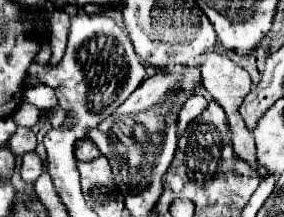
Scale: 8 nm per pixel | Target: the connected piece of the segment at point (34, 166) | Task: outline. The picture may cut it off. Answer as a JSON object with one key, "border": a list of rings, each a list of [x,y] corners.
{"border":[[[35,151],[22,156],[21,177],[25,182],[33,184],[44,172],[41,158]]]}

